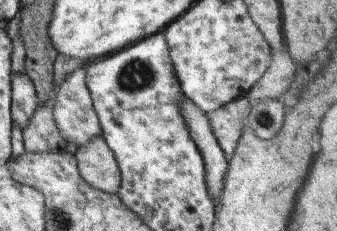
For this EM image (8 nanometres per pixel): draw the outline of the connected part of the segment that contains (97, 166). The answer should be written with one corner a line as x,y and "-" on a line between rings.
101,135
79,146
74,158
79,178
83,178
83,182
105,194
117,193
120,182
119,170
111,150
105,146

